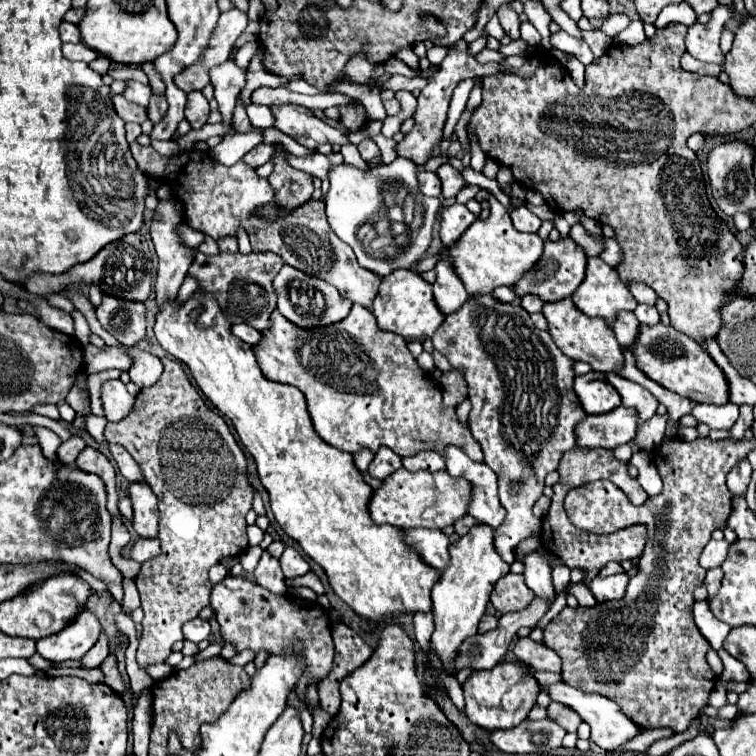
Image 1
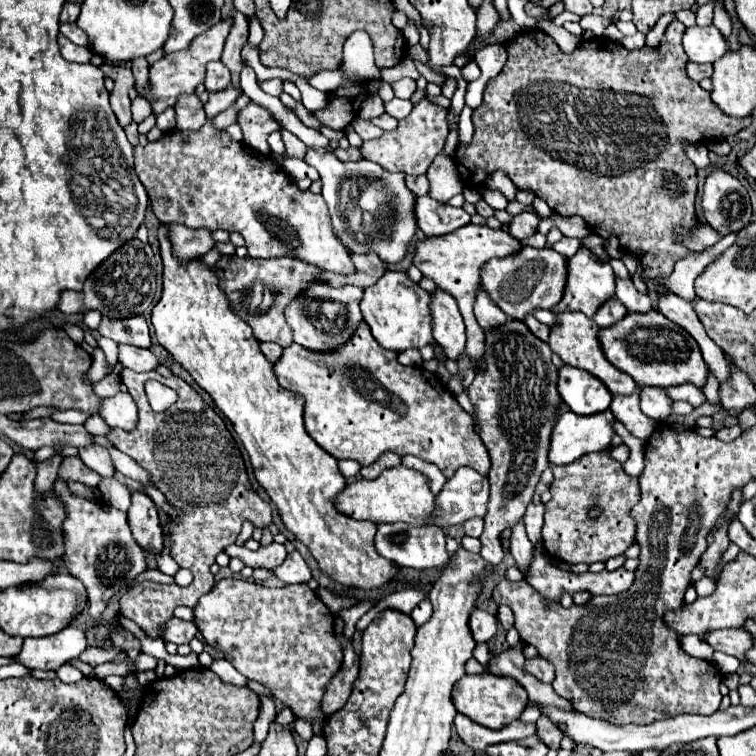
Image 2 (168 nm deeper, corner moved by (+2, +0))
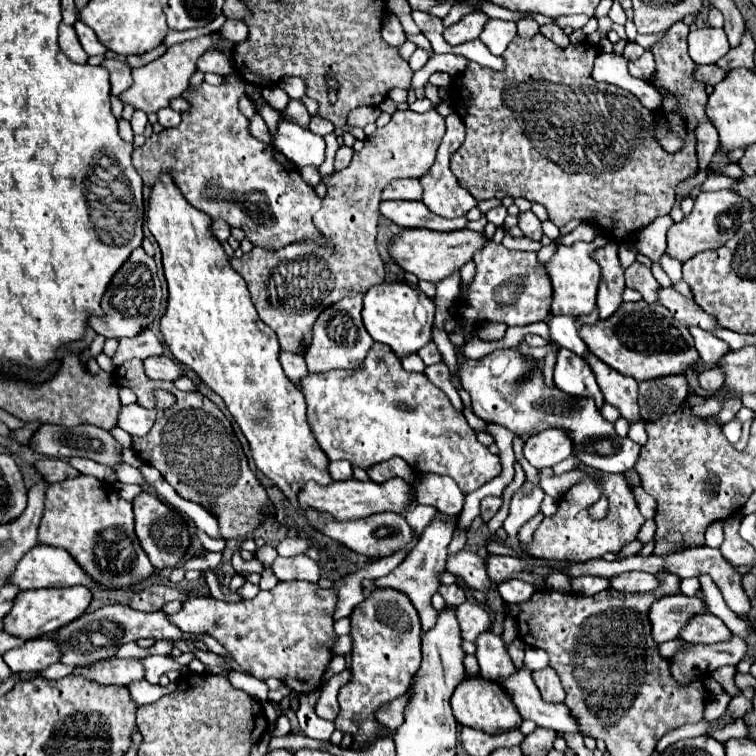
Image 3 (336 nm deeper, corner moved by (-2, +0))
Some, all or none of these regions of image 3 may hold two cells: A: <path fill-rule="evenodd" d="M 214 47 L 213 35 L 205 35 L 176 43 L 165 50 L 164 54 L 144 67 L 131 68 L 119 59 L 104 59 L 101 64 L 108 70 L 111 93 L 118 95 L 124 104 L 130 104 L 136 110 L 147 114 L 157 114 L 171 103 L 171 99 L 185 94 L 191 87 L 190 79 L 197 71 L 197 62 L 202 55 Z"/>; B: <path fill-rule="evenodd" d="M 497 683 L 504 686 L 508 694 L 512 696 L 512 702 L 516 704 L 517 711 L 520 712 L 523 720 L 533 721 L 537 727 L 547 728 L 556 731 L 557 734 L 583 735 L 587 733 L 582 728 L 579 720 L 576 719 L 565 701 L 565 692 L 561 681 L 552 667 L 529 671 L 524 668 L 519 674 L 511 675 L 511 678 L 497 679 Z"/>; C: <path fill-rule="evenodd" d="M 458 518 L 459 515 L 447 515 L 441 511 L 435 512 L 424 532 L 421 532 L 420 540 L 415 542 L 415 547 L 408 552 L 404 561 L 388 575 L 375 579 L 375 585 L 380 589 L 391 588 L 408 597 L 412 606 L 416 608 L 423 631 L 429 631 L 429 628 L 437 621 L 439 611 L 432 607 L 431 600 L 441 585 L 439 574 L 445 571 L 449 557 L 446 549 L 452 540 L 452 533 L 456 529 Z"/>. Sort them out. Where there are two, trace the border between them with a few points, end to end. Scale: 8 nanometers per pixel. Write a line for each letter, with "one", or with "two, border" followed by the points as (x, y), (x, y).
A: two, border (132, 68), (132, 82), (119, 96)
B: two, border (531, 672), (530, 676), (535, 686), (545, 699), (551, 702), (562, 702)
C: one

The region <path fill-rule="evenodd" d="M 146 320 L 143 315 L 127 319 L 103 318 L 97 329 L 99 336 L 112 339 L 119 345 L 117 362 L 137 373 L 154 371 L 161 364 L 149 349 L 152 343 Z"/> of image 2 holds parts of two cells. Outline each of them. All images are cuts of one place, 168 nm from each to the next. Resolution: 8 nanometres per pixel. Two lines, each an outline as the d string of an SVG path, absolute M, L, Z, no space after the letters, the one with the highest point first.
M143 315L129 316L127 319L101 319L97 332L99 336L112 339L116 344L150 348L151 335L147 319Z
M133 345L119 346L117 362L120 362L123 368L137 373L154 371L161 364L149 348L133 347Z

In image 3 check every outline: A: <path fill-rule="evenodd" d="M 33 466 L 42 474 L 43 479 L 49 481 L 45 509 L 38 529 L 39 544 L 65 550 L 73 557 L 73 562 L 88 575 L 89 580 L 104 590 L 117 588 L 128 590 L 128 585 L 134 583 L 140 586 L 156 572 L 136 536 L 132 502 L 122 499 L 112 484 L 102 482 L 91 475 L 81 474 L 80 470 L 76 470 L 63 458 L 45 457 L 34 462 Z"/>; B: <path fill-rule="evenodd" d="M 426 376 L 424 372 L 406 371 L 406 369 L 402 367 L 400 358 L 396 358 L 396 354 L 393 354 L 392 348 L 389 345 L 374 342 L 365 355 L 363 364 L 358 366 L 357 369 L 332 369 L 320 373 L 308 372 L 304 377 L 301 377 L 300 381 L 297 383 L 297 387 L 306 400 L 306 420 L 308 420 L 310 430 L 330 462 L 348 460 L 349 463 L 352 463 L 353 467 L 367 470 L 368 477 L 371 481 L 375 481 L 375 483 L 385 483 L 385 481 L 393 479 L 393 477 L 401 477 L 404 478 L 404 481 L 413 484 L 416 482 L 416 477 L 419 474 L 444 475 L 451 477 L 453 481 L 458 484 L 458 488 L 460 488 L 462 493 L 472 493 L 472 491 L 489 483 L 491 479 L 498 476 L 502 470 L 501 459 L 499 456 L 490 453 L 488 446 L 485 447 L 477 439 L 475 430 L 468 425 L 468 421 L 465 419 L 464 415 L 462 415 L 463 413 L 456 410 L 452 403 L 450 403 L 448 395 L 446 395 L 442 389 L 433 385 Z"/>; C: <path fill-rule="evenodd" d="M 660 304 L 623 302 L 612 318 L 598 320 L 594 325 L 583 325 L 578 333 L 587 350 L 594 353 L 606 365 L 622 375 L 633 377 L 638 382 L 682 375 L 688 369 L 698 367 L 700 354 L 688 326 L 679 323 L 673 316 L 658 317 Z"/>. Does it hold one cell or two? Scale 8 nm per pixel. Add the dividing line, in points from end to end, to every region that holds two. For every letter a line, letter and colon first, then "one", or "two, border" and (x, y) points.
A: two, border (81, 474), (65, 479), (49, 484)
B: two, border (367, 470), (381, 460), (391, 456), (399, 456), (416, 476)
C: one

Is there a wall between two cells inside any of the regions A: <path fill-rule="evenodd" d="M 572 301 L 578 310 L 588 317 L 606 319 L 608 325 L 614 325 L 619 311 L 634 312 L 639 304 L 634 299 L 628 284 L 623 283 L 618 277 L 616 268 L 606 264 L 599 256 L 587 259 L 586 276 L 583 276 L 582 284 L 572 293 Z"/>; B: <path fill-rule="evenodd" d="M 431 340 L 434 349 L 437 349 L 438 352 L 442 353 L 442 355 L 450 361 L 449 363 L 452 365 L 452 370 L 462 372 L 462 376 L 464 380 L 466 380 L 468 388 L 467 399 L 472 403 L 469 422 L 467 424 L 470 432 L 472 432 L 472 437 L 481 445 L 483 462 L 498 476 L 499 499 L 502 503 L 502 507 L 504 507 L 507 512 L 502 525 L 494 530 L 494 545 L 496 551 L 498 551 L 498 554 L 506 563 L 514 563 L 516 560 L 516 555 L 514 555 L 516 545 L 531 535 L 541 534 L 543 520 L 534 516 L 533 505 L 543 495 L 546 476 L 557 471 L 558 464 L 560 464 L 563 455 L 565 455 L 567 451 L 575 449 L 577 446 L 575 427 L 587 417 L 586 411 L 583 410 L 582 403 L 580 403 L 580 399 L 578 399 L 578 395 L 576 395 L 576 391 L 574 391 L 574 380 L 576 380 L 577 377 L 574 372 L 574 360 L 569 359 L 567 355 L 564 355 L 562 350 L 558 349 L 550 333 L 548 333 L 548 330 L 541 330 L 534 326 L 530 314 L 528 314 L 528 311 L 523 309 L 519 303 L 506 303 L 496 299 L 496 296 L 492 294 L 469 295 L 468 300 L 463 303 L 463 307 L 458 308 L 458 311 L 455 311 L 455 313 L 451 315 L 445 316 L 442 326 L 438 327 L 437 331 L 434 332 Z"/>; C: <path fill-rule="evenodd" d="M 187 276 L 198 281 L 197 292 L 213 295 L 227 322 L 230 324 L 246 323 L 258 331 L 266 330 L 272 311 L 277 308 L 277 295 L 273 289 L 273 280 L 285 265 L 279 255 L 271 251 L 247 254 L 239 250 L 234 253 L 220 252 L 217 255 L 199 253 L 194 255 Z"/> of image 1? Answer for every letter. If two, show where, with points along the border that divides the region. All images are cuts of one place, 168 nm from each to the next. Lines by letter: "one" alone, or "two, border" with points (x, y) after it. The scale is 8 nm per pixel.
A: one
B: one
C: one

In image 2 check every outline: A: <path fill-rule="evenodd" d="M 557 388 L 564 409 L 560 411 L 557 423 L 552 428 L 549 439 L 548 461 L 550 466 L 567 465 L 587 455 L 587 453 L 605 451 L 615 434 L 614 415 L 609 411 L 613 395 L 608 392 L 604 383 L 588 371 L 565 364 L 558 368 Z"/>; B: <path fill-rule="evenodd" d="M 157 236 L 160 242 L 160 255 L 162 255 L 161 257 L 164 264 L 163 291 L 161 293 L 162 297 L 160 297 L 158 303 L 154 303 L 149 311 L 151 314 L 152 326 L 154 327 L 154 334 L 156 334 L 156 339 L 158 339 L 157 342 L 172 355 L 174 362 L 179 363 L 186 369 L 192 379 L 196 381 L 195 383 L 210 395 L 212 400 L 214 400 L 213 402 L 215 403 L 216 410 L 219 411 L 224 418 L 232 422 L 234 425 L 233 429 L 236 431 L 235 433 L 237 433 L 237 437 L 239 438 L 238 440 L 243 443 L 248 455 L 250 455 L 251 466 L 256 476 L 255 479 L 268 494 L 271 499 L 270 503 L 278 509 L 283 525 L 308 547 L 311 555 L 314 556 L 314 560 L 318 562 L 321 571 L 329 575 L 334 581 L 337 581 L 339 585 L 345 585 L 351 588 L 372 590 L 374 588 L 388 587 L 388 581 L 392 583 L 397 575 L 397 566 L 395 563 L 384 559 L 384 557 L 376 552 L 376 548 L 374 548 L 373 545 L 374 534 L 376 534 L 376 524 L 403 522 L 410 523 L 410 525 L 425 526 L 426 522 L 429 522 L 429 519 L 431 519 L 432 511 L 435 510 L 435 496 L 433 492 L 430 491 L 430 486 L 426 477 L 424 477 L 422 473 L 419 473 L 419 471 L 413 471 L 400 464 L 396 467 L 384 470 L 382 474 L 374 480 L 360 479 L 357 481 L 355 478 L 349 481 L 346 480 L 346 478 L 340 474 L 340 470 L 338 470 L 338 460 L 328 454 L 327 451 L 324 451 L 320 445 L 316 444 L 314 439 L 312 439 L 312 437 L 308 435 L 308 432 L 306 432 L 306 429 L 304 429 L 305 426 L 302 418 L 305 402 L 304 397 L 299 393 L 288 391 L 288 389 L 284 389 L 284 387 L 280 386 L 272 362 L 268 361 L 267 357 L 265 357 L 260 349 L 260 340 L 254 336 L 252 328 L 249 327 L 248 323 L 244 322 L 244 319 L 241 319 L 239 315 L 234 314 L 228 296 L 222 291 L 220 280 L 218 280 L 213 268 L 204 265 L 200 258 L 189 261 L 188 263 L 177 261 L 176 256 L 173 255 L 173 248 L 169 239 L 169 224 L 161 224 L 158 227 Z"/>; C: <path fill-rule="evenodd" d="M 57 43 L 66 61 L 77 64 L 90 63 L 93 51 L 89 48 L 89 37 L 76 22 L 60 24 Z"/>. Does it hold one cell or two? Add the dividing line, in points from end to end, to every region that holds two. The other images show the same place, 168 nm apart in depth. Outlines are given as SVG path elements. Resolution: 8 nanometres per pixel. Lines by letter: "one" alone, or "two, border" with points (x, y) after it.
A: two, border (565, 408), (577, 414), (586, 415), (608, 410)
B: two, border (348, 481), (332, 500), (334, 507), (342, 514), (356, 519), (371, 520), (375, 524)
C: two, border (59, 33), (62, 32), (76, 44), (88, 47)

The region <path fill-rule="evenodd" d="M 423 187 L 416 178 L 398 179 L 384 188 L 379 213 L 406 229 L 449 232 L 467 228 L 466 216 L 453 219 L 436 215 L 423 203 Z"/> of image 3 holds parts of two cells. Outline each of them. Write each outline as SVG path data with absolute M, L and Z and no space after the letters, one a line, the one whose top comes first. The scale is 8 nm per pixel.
M416 178L398 179L384 188L381 200L418 201L423 198L423 187Z
M381 200L379 213L391 223L406 229L428 229L437 232L449 232L467 228L466 216L453 219L436 215L423 203L423 200Z

